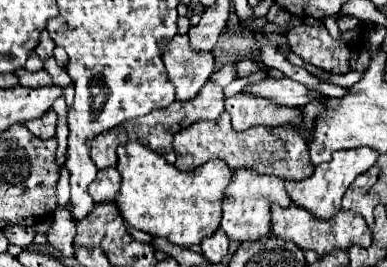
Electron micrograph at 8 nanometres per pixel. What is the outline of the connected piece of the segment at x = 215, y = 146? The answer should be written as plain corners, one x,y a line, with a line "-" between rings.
224,112
222,116
218,116
216,120
198,120
194,124
190,124
188,128
180,130
178,136
174,136
174,150
176,150
176,168
182,172
192,172
196,168
200,168
202,164
210,162
210,160
224,160
232,170
236,168
250,168
258,174
274,174
280,176
282,180
306,180
308,176
312,176
314,166
308,162
308,152
306,152
306,144
302,140
302,136
298,136
294,130
286,128
286,126
278,126
278,128
250,128
246,132
236,132
230,124
230,114

